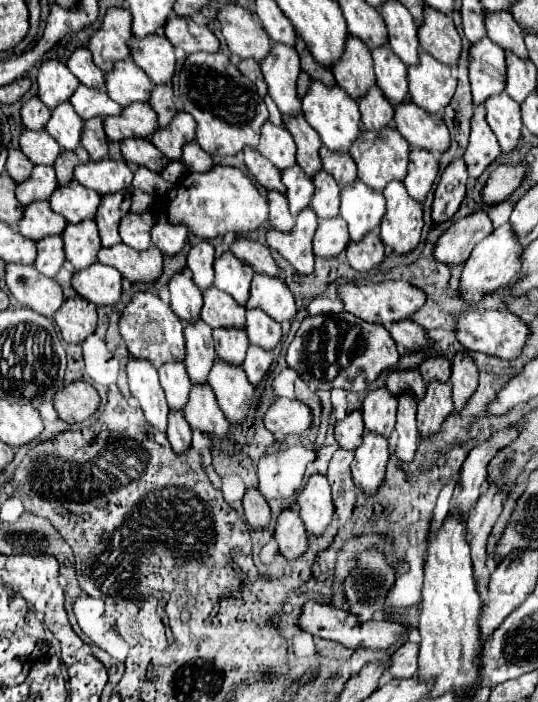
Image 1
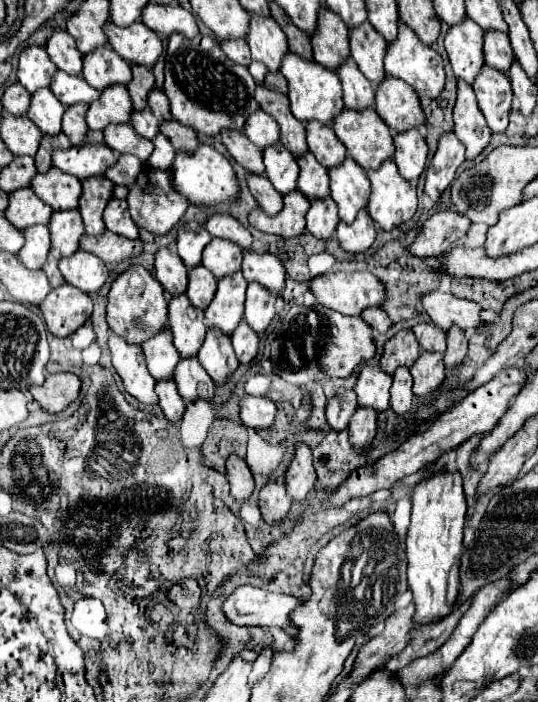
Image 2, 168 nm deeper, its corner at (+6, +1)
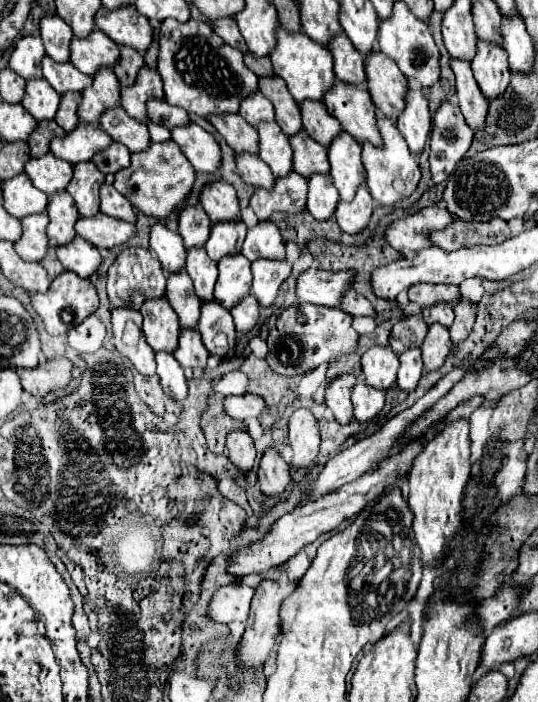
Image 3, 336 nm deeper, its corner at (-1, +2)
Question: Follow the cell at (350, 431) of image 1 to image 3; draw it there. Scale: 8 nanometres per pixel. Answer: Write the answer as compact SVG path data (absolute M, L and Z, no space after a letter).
M340 374L326 386L326 406L332 410L334 418L340 424L346 424L352 420L352 402L350 402L350 392L352 386L356 384L354 374Z

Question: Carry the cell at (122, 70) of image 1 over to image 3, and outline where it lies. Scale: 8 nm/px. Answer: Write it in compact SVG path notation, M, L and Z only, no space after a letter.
M92 30L86 38L72 38L70 62L88 76L94 76L100 66L112 68L120 56L120 48L114 40L106 38L100 30Z

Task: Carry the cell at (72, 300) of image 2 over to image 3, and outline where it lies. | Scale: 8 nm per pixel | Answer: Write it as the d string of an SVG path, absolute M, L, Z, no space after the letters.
M64 270L52 280L50 288L44 294L32 296L32 308L42 318L46 332L52 336L60 336L66 334L70 328L78 326L90 314L94 314L94 310L98 308L98 294L90 278L78 278L78 274L74 274L72 270Z

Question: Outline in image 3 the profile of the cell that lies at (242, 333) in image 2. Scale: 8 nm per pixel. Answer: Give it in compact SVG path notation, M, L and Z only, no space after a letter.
M246 294L246 298L242 298L242 302L238 302L238 306L234 306L234 310L230 310L230 312L232 312L232 318L234 318L236 330L248 332L258 322L260 306L258 306L258 300L252 294Z

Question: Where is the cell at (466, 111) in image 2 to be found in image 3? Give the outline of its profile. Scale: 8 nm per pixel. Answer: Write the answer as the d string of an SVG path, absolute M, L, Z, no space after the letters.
M450 58L450 68L456 76L456 96L458 96L460 110L464 114L466 122L470 122L470 128L480 130L484 126L488 100L484 98L484 94L478 90L478 84L474 82L470 62Z

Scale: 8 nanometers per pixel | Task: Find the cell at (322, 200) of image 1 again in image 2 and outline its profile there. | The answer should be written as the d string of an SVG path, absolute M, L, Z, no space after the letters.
M305 153L303 157L299 157L297 163L301 167L297 189L309 201L327 199L331 195L329 193L329 173L327 173L327 169L311 153Z

